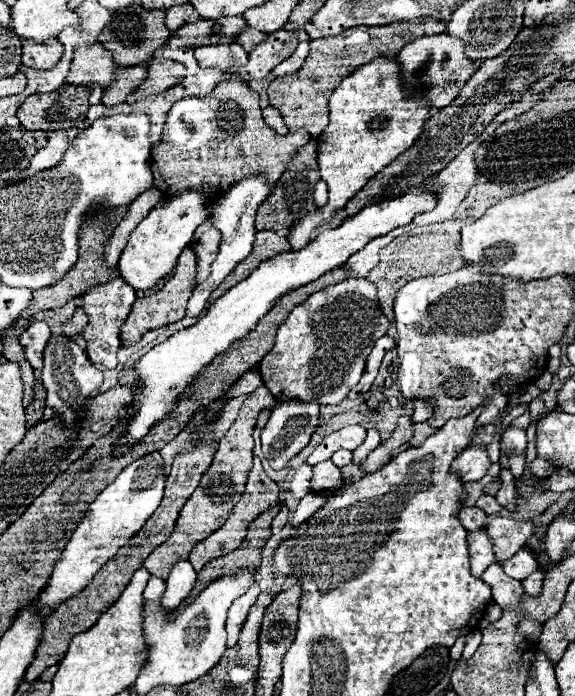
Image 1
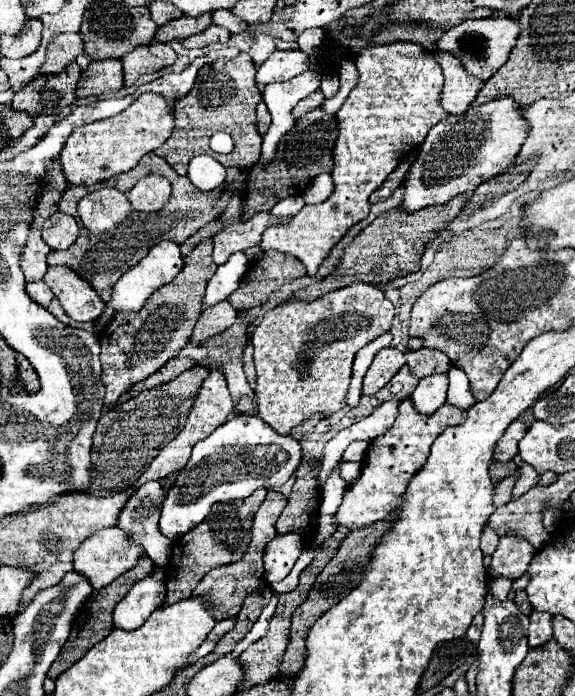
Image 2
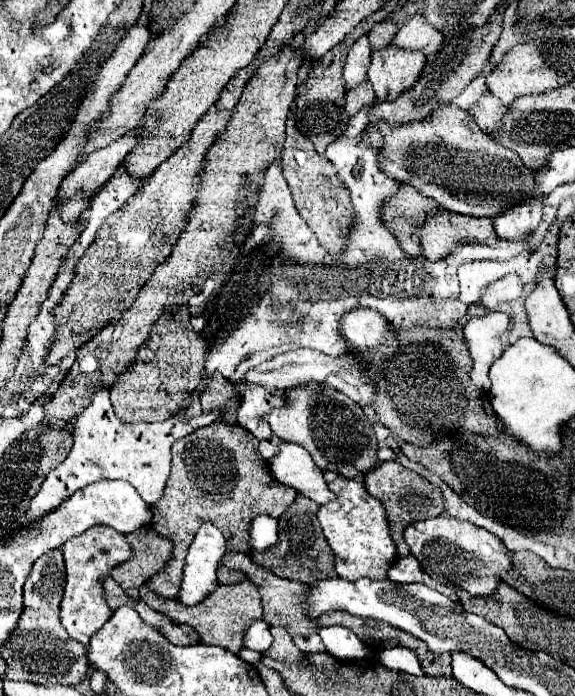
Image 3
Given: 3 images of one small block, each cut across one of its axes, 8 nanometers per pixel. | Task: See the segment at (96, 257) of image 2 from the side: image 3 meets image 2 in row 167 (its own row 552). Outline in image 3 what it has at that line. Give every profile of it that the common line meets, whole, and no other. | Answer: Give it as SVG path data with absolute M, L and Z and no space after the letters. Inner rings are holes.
M150 526L128 534L128 540L134 548L134 558L112 570L112 578L122 590L138 588L148 582L168 562L172 552L172 542L156 536Z

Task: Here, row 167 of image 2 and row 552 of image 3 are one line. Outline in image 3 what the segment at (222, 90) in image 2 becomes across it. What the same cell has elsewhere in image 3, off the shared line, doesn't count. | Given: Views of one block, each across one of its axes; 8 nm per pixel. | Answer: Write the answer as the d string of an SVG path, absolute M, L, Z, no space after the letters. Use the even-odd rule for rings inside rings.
M216 422L210 424L206 428L194 430L192 434L188 434L184 440L178 440L172 446L172 472L170 478L166 482L164 494L162 498L152 506L152 528L156 530L158 536L172 540L174 548L172 548L172 556L166 562L166 566L152 576L152 580L148 580L148 586L166 598L176 598L180 592L180 584L182 584L182 572L184 572L184 558L188 554L188 548L198 532L198 528L204 522L212 522L226 538L226 554L228 552L244 552L250 554L250 522L254 516L272 516L272 518L280 518L292 504L292 500L296 500L298 492L290 486L284 486L280 482L276 482L268 470L268 462L260 456L260 452L256 450L258 440L244 430L242 426L228 426L224 422Z

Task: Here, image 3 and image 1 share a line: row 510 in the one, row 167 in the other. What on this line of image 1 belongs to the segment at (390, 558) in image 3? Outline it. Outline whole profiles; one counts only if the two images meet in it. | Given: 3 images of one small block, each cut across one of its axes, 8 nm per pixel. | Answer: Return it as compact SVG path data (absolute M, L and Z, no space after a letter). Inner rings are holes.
M374 58L346 76L330 96L330 124L318 136L318 170L328 184L328 204L318 206L304 218L292 222L286 240L292 250L300 250L310 242L312 232L324 222L332 220L344 204L380 172L400 152L406 152L420 136L420 128L432 116L432 108L404 90L400 78L400 64L396 58Z

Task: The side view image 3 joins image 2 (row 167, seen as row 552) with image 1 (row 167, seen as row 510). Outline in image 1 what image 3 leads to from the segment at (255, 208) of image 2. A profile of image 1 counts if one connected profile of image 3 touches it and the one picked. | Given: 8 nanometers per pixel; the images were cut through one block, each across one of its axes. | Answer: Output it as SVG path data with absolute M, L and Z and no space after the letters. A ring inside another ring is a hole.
M310 138L310 142L304 144L296 152L296 156L288 162L288 168L284 170L284 174L276 182L272 194L258 208L256 230L272 230L278 236L286 236L288 228L294 220L302 218L308 210L316 208L316 204L312 200L312 192L314 192L314 186L318 180L320 180L320 172L318 172L318 162L316 162L316 140Z

